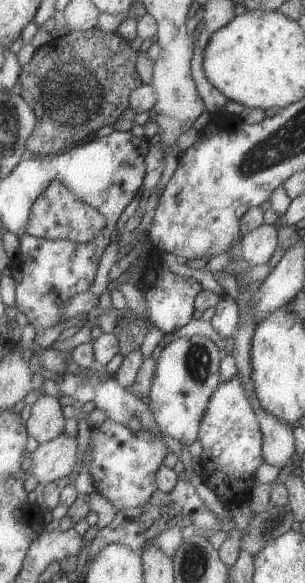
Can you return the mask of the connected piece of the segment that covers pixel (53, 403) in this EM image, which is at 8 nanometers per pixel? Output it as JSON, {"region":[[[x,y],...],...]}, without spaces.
{"region":[[[43,393],[31,407],[29,417],[25,421],[28,436],[41,444],[64,432],[62,406],[55,397]]]}

